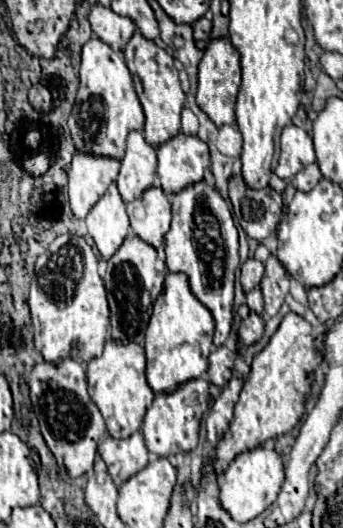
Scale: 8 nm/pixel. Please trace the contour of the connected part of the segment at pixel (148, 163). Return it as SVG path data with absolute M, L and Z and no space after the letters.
M132 131L126 139L126 153L118 173L118 191L124 201L140 197L156 183L156 149L146 143L142 131Z

